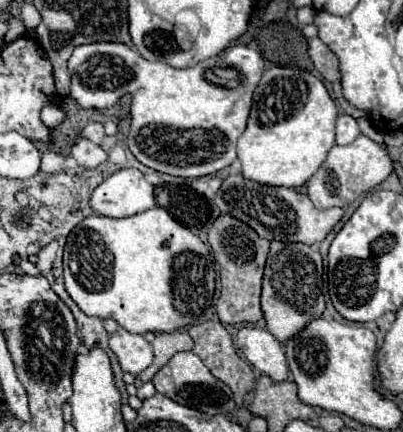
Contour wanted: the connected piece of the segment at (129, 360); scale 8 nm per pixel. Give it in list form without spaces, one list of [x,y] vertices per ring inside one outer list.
[[[117,328],[109,336],[109,350],[119,358],[123,372],[133,376],[141,374],[153,362],[151,344],[143,336],[131,334],[125,328]]]

